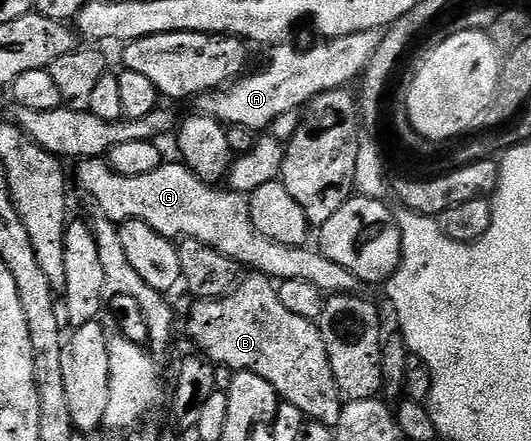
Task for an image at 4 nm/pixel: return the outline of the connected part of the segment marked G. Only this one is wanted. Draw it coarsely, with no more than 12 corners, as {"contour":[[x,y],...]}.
{"contour":[[85,158],[76,182],[114,223],[202,240],[241,267],[328,296],[362,283],[307,245],[278,244],[248,199],[183,161],[122,176]]}

